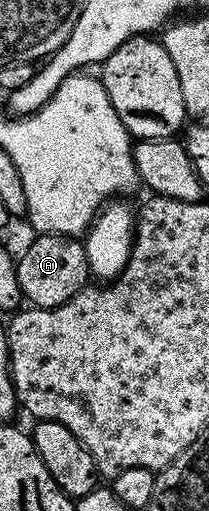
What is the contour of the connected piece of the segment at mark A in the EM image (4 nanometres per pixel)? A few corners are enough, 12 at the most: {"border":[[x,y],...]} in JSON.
{"border":[[40,234],[16,258],[33,307],[66,304],[90,271],[83,241]]}

